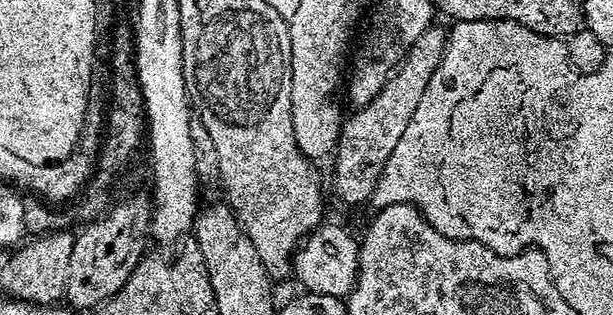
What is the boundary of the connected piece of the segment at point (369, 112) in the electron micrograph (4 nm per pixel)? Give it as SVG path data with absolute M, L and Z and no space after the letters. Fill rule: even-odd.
M430 26L423 30L423 34L419 34L419 38L411 42L407 54L403 54L383 90L379 90L379 94L375 94L375 98L371 98L367 106L356 109L350 120L348 118L342 123L335 155L332 157L333 196L339 203L353 208L376 193L377 179L381 176L387 158L393 153L395 142L399 142L411 114L415 112L415 106L419 104L419 98L423 96L431 78L441 67L447 32L446 29L437 27Z

